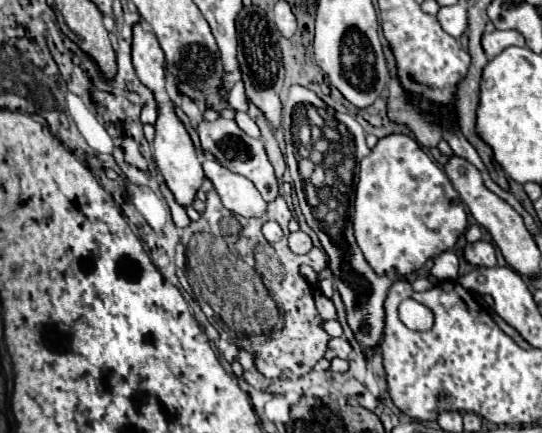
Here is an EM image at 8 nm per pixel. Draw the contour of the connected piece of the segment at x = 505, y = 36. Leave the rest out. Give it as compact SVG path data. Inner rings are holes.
M495 29L493 33L485 33L483 35L483 49L485 49L485 53L487 53L489 59L493 59L505 47L511 47L511 45L525 47L525 39L523 39L523 35L519 31L513 31L513 29L499 31L499 29Z

